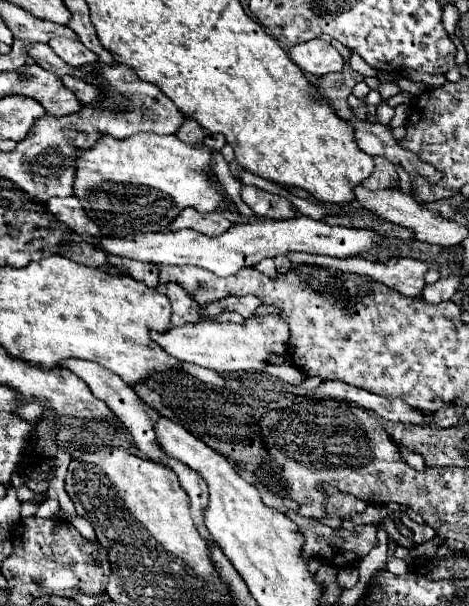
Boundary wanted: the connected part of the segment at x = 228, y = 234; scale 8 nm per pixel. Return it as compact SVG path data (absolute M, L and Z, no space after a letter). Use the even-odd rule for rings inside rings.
M293 217L293 219L279 219L279 221L265 221L255 219L249 223L233 225L221 237L205 237L193 229L185 231L167 231L167 233L137 233L127 237L103 237L95 243L97 249L109 255L135 259L143 263L155 265L195 265L215 273L217 277L235 275L243 267L255 267L265 257L287 255L291 251L303 253L317 253L329 257L355 257L367 251L375 251L375 243L379 237L369 229L347 229L347 227L331 227L323 221L315 221L311 217Z

